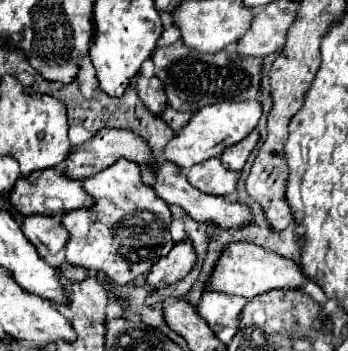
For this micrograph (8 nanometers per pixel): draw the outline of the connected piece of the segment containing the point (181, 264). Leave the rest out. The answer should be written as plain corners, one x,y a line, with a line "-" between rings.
168,253
160,257
158,263
152,265
148,275
144,275
150,289
160,289
172,285
186,277
186,273
194,267
196,253

